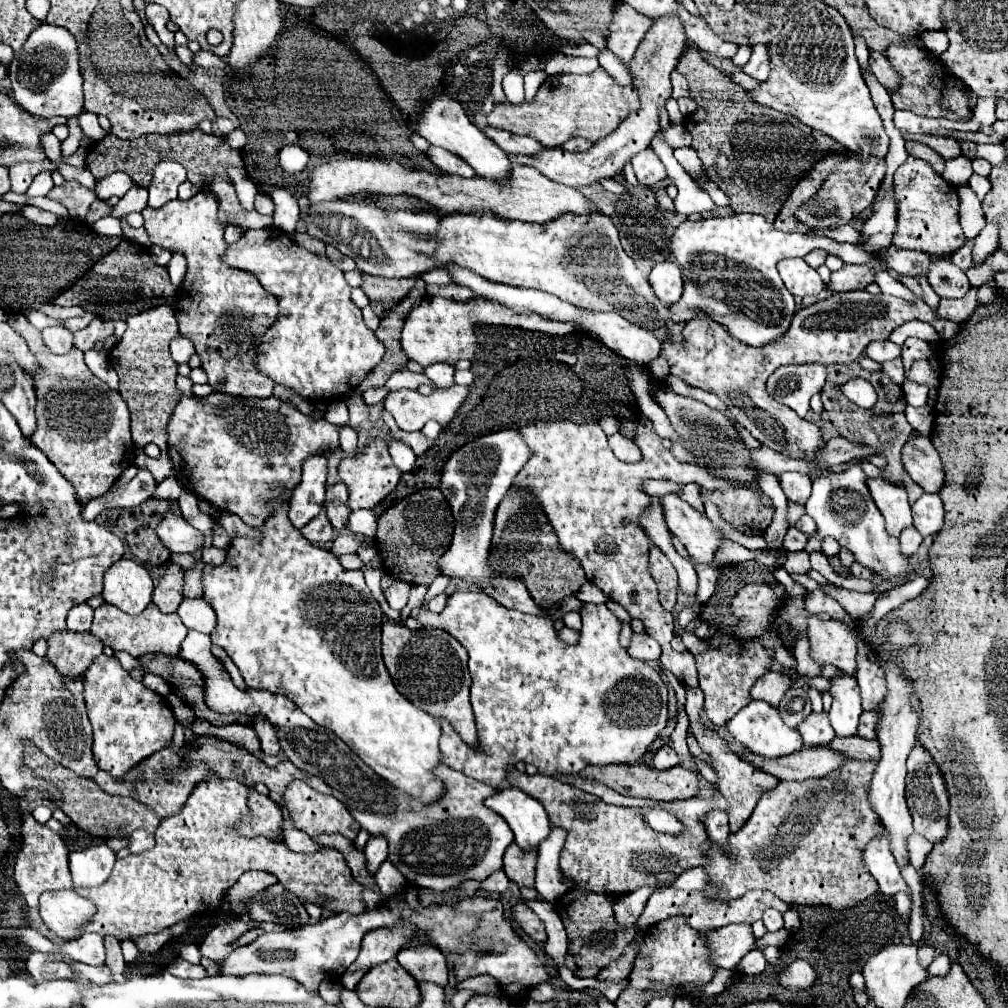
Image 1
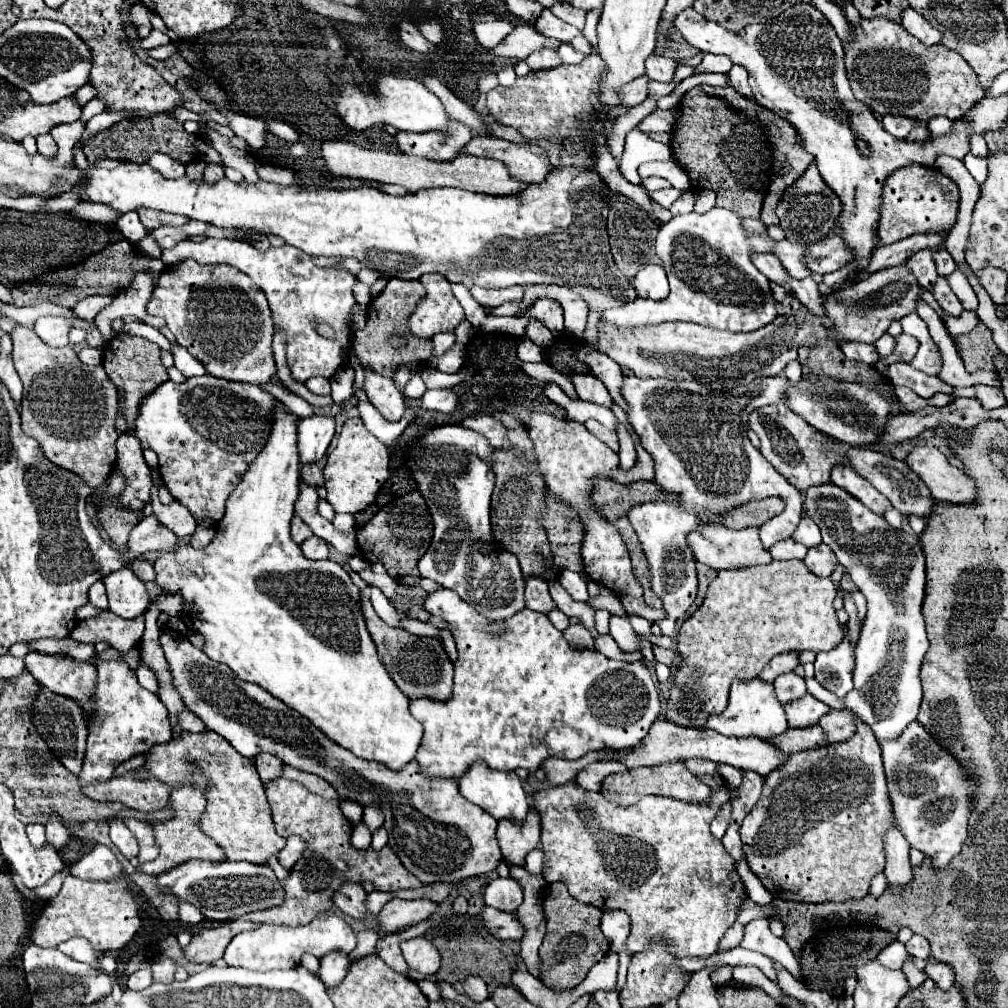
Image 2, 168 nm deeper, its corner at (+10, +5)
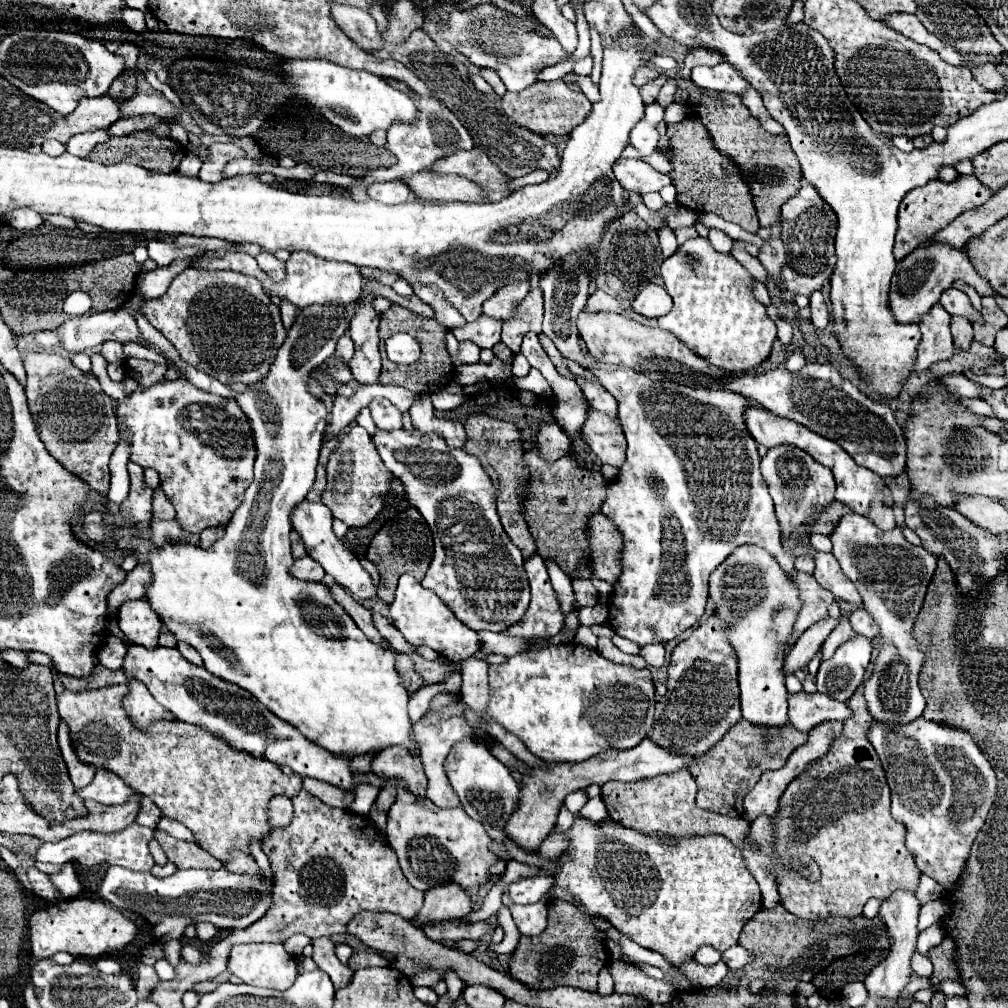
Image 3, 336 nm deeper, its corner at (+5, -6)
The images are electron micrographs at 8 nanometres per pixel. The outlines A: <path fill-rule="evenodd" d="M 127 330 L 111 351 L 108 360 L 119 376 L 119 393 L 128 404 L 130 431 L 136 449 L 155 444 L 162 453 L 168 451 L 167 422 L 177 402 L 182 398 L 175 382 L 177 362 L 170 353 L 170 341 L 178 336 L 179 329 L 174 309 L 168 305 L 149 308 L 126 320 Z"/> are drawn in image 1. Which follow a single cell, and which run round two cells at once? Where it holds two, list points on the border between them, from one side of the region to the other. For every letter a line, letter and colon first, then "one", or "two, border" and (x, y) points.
A: one

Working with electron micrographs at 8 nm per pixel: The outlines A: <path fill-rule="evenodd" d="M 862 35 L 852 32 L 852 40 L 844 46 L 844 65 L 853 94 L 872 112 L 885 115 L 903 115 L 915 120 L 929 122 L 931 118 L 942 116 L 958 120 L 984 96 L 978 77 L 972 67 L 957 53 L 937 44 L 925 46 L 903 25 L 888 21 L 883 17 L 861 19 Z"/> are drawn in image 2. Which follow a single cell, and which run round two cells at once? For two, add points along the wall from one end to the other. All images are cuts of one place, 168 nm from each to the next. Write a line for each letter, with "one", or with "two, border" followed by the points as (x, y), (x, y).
A: one

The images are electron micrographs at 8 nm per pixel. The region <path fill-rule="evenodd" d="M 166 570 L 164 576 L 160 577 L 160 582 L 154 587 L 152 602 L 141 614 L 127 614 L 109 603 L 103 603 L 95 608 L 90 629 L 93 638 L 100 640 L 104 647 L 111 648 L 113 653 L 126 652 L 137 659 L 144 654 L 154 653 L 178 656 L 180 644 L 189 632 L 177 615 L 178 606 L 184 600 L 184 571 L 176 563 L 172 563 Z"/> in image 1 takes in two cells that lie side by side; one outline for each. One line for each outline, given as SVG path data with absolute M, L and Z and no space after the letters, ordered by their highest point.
M172 563L166 570L154 587L152 601L162 614L172 614L177 613L178 606L184 600L184 571L176 563Z
M103 603L94 609L94 618L90 634L100 640L104 647L111 648L113 653L126 652L127 655L140 658L144 654L166 654L166 656L178 656L179 647L186 638L189 629L177 613L162 614L153 604L149 603L141 614L130 615L119 610L116 606Z

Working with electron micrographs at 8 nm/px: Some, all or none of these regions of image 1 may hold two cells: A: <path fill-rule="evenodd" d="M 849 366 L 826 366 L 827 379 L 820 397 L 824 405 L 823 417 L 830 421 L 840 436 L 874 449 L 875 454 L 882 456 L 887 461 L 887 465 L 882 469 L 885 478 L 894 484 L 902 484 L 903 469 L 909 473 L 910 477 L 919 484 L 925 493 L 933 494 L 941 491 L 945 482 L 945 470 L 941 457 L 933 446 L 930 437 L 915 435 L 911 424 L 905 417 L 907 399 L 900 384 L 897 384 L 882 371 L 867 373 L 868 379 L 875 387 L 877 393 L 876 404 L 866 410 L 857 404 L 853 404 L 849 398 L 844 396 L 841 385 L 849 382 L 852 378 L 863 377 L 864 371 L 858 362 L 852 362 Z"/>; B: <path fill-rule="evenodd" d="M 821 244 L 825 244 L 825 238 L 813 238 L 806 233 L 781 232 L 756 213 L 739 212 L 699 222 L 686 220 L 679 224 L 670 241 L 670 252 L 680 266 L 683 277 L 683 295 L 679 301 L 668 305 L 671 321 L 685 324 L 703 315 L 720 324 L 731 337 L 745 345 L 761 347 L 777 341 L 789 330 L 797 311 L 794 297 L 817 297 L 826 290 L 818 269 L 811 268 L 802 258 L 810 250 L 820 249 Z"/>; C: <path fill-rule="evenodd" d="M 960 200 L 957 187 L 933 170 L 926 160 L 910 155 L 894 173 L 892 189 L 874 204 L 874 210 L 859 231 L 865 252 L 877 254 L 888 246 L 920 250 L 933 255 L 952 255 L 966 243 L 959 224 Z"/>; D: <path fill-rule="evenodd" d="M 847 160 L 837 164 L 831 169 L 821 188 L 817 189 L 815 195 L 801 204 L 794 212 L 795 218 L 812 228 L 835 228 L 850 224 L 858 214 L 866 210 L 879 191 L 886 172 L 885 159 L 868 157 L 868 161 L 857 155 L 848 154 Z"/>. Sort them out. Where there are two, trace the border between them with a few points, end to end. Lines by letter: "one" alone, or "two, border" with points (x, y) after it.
A: two, border (915, 435), (902, 446), (900, 451), (900, 460), (904, 468)
B: two, border (801, 257), (782, 258), (776, 264), (780, 280), (793, 297)
C: two, border (891, 189), (896, 202), (896, 226), (892, 233), (892, 244)
D: one

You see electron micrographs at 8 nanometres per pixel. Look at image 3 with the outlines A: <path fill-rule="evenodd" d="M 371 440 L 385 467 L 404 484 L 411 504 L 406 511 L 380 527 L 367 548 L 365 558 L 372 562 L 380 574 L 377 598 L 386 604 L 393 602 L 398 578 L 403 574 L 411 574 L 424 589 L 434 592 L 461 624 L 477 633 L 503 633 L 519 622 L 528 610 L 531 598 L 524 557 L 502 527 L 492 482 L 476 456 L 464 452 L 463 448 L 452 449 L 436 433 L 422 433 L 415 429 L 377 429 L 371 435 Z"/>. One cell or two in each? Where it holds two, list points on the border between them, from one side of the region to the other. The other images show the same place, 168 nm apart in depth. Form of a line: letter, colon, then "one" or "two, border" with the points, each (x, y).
A: two, border (411, 507), (413, 506), (417, 510), (428, 526), (433, 544), (432, 556), (421, 581)

